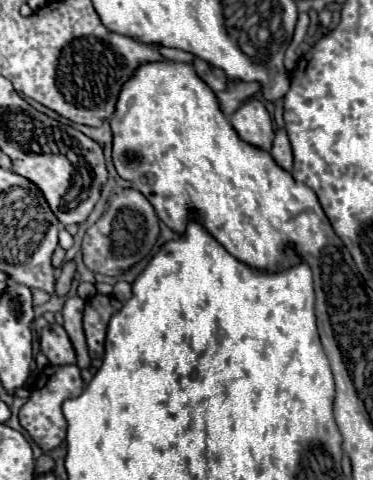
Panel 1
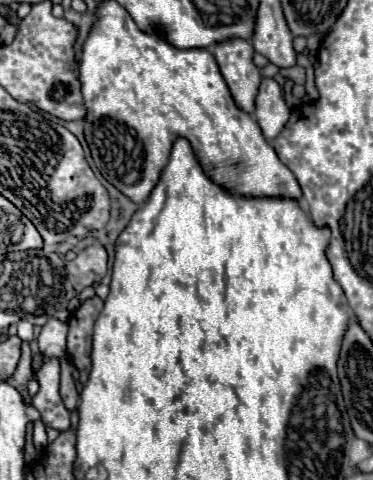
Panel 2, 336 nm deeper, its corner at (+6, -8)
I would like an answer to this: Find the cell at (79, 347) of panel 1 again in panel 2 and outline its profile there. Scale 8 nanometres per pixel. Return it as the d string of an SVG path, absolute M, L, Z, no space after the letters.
M61 358L61 398L67 410L77 410L77 402L79 402L79 394L75 390L75 382L71 378L73 372L73 364L69 358Z

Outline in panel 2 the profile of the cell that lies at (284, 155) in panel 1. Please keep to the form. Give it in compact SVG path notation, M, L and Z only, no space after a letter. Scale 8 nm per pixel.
M261 78L255 100L255 120L259 122L267 140L273 140L289 120L289 108L281 96L279 84L273 78Z

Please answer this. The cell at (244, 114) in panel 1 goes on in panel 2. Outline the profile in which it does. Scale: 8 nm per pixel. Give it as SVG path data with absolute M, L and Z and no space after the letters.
M227 38L211 46L219 70L237 102L245 112L255 110L255 96L261 82L261 72L253 64L253 44L245 38Z

